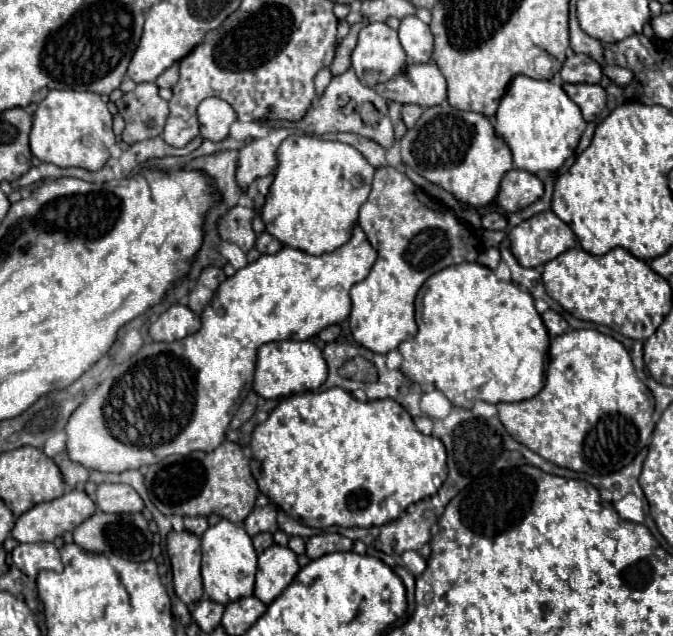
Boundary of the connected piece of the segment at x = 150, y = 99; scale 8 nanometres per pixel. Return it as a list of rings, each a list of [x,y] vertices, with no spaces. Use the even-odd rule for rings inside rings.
[[[153,82],[137,84],[133,92],[127,92],[117,102],[117,108],[127,124],[123,132],[123,142],[135,144],[163,134],[163,126],[169,116],[169,106],[157,92],[159,88]],[[147,120],[151,120],[153,126],[147,126]]]

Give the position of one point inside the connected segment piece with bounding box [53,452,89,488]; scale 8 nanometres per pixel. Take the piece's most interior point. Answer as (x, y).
(72, 473)

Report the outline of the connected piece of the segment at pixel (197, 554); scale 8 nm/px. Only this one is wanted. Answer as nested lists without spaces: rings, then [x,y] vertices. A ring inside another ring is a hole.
[[[171,532],[167,536],[167,552],[177,598],[187,606],[199,602],[203,598],[201,540],[191,532]]]

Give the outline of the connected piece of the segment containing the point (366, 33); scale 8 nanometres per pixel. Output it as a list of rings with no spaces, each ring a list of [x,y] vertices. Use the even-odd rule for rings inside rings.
[[[371,22],[359,32],[351,64],[357,72],[357,78],[365,86],[375,88],[377,84],[387,82],[405,70],[409,60],[397,38],[397,32],[385,22]]]

